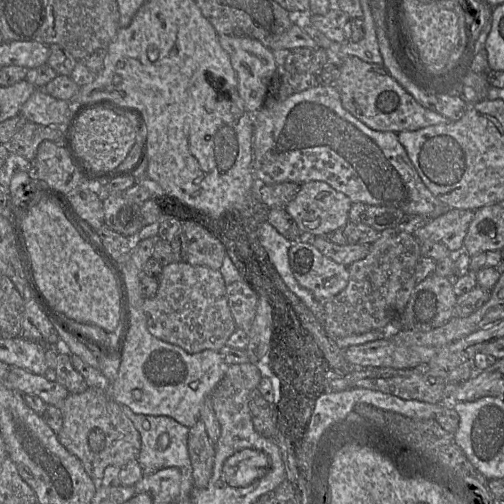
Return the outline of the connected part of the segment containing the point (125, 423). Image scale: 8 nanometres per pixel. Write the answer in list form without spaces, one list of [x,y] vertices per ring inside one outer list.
[[[87,387],[82,392],[69,394],[59,409],[63,414],[63,425],[57,434],[58,439],[81,461],[85,471],[95,482],[100,482],[108,466],[121,468],[138,458],[141,436],[122,411],[122,406],[107,391]]]

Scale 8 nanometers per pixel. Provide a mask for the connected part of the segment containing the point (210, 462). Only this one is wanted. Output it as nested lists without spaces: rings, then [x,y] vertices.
[[[201,419],[189,428],[188,453],[192,465],[193,487],[205,488],[213,472],[215,450]]]

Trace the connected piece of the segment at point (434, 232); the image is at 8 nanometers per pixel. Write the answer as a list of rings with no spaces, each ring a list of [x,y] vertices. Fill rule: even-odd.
[[[451,208],[443,215],[430,220],[413,235],[419,243],[440,242],[450,252],[455,252],[463,247],[464,238],[474,215],[475,211],[472,210]]]

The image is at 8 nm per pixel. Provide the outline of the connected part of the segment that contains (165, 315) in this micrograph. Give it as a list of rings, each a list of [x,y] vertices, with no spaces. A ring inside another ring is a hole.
[[[187,261],[173,262],[163,267],[159,289],[153,298],[144,298],[143,310],[147,328],[156,338],[181,347],[190,354],[204,350],[219,351],[236,330],[236,324],[228,306],[226,283],[219,270],[207,266],[194,266]]]

